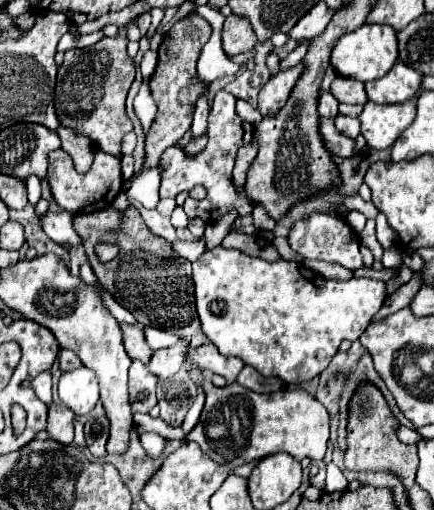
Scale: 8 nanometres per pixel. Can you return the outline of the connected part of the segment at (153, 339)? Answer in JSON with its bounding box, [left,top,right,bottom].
[142,327,180,351]

